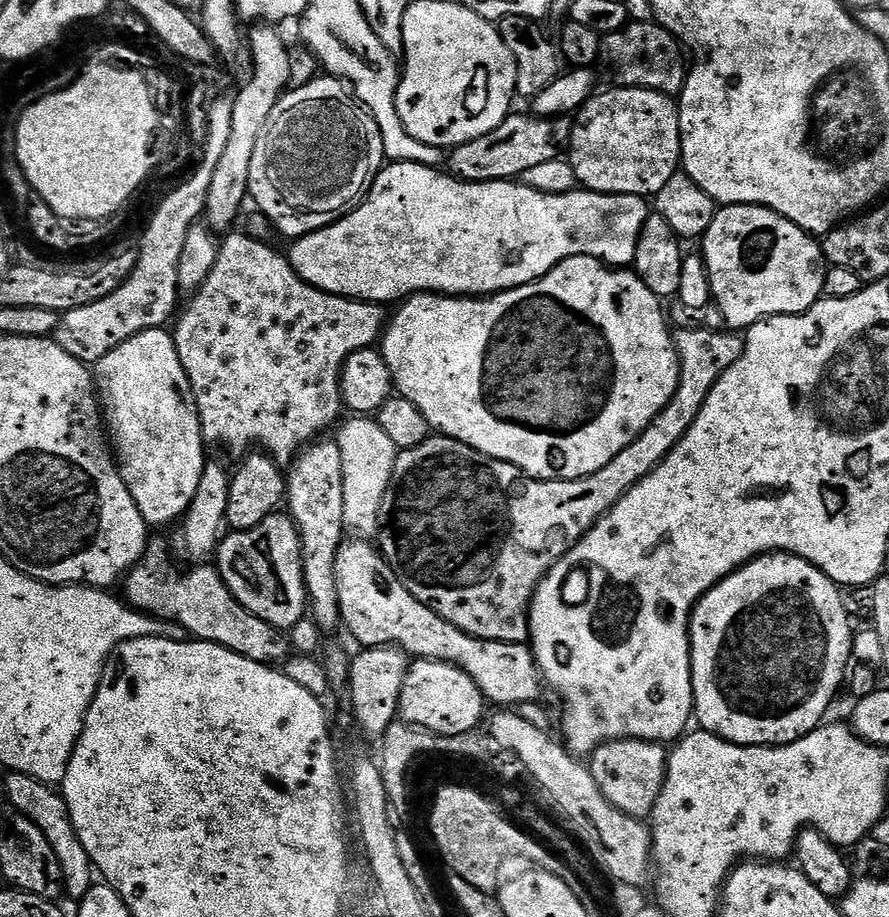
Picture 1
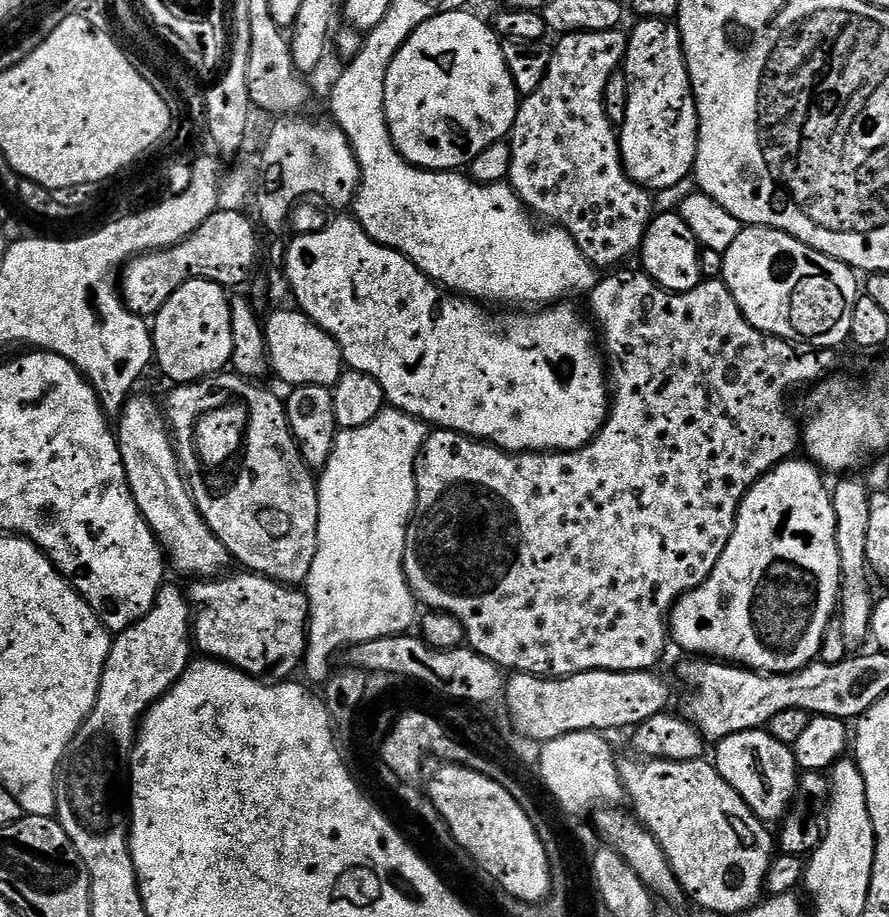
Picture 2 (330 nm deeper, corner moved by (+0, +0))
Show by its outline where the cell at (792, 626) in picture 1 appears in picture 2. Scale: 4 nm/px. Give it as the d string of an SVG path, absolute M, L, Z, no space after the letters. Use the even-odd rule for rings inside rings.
M789 458L782 464L777 464L771 472L767 472L757 484L747 492L744 496L743 502L740 504L740 513L736 519L736 525L734 526L734 534L730 538L730 542L726 546L726 550L722 550L722 558L718 558L718 562L714 566L714 570L710 575L699 584L694 590L690 590L685 596L680 597L675 604L672 605L671 613L666 621L670 629L670 640L673 645L677 644L680 648L685 648L686 651L692 652L688 654L695 654L700 658L715 658L720 662L731 662L741 668L748 668L751 672L763 672L770 676L784 676L788 672L801 672L806 665L813 663L817 659L816 656L820 652L820 647L826 644L826 637L828 635L828 629L833 623L834 617L838 612L838 601L840 599L840 559L838 558L838 542L836 541L836 519L834 518L834 506L832 505L832 494L829 485L824 485L825 477L822 475L821 469L817 468L815 464L809 462L804 458Z

